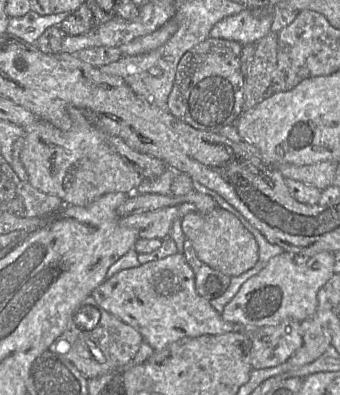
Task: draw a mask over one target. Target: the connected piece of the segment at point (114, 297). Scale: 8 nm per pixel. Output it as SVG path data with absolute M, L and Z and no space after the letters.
M183 253L153 260L138 267L123 269L106 279L91 296L106 311L135 328L154 351L161 350L169 344L187 337L202 335L221 335L236 331L236 324L226 322L211 305L210 301L201 297L195 289L195 274L187 263Z

